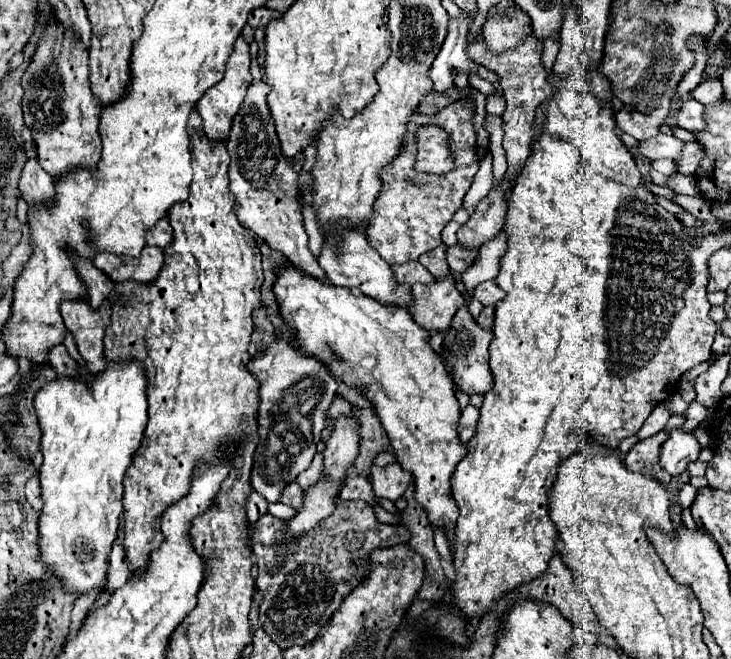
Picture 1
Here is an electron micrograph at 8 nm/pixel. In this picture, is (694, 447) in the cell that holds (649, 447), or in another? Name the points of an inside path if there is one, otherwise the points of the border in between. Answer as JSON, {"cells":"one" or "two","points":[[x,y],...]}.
{"cells":"two","points":[[671,431],[670,437],[664,442],[664,444],[662,444],[661,463],[662,466],[673,477]]}

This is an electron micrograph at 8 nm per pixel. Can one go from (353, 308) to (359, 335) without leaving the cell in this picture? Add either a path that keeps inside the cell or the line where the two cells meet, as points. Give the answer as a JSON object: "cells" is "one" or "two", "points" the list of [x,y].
{"cells":"one","points":[[355,328]]}

